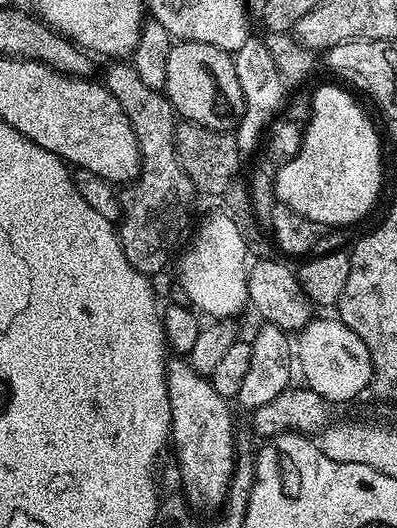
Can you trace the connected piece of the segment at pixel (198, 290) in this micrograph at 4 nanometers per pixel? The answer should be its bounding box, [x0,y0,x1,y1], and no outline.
[176,209,250,321]

